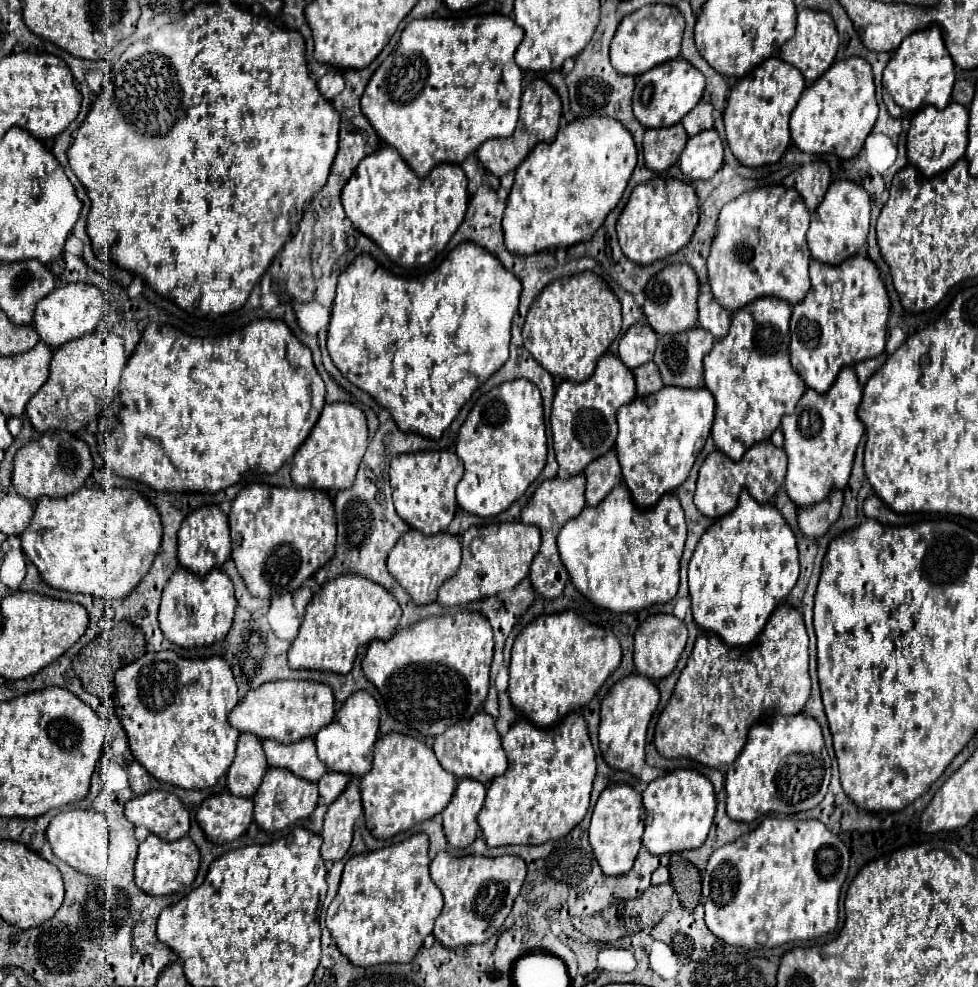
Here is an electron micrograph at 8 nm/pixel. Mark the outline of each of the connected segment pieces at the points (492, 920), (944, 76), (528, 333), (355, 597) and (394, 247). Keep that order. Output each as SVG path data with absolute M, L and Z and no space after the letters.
M440 851L430 863L430 873L432 881L444 895L444 909L434 923L434 937L444 947L454 949L472 943L486 943L492 935L496 935L522 889L526 863L516 855L452 857L448 851Z
M934 25L934 27L928 27L924 31L916 31L916 33L908 35L908 39L904 39L904 43L894 51L892 59L888 61L888 65L883 71L883 100L886 104L886 100L892 99L902 109L904 115L906 113L914 113L916 109L926 107L926 105L934 105L938 109L944 109L950 103L950 93L952 93L952 87L954 87L954 79L956 77L954 77L952 57L948 55L948 49L944 45L940 27Z
M584 271L572 277L554 279L544 287L544 291L540 291L528 309L522 339L530 355L548 373L580 383L594 373L598 359L620 335L620 325L622 307L618 297L602 277L592 271Z
M348 571L348 575L338 575L324 583L306 605L304 621L288 651L288 663L292 669L318 669L346 675L356 659L356 649L374 639L390 639L398 627L400 615L402 611L396 599L378 583L362 575L352 575L352 571Z
M382 145L380 151L360 161L342 189L342 205L352 225L378 243L392 261L402 267L426 265L444 249L464 219L468 205L466 175L460 165L444 163L420 179L394 147Z

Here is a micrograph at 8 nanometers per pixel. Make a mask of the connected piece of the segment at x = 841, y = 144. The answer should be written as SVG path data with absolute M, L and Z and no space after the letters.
M848 57L834 63L820 79L802 91L790 117L790 133L794 145L804 153L836 153L840 159L850 159L860 153L876 117L878 103L874 97L872 69L862 57Z

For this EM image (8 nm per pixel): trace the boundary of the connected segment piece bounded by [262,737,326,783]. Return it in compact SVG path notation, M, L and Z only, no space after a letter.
M312 737L300 739L290 745L276 743L274 739L266 739L262 745L270 767L288 769L312 783L316 783L326 773L324 763L316 755L316 745Z

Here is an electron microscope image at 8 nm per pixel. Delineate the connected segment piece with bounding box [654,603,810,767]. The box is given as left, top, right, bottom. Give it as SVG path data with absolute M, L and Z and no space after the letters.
M782 603L772 611L764 631L748 645L732 649L714 631L704 631L688 657L684 671L674 687L668 701L668 711L658 717L654 729L654 745L662 757L688 757L708 767L730 765L742 751L746 743L748 729L766 713L796 715L802 711L810 697L810 677L808 677L808 635L804 627L802 613L796 607Z

